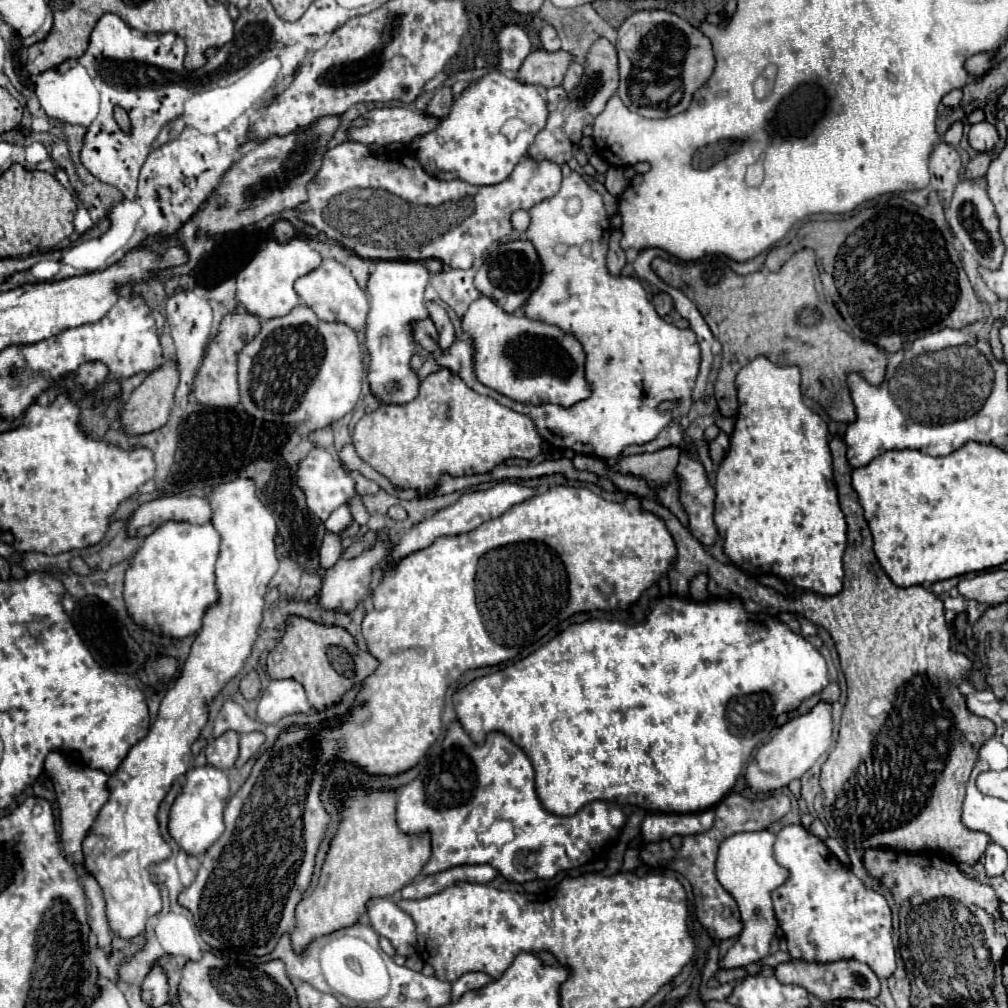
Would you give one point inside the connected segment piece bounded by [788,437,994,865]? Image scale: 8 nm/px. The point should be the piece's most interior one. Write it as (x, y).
(901, 786)

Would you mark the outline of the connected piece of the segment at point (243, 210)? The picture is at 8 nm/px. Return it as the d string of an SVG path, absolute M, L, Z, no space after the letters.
M326 115L318 119L312 127L298 129L284 137L272 135L264 139L254 151L248 151L240 157L240 161L226 171L216 187L216 199L208 201L204 211L198 213L196 225L198 235L214 235L226 231L238 231L250 223L256 223L272 213L282 213L288 209L296 209L308 199L308 183L314 179L322 165L322 157L328 149L328 139L334 137L340 115Z

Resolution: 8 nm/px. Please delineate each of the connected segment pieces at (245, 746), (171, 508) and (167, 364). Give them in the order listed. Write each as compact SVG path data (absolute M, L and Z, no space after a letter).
M246 733L246 735L240 735L240 755L238 755L238 761L236 761L236 767L240 769L258 749L260 745L264 743L264 735L262 733Z
M162 497L140 505L128 521L128 533L146 537L166 521L204 525L212 519L212 507L204 497Z
M164 361L162 367L158 367L156 371L152 371L142 385L138 385L130 399L124 403L122 411L120 411L120 419L124 425L126 433L148 433L154 429L160 429L170 415L170 409L174 407L174 391L178 387L178 365L176 361Z

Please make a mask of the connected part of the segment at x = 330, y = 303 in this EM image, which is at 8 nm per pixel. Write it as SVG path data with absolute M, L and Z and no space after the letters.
M324 259L320 267L310 271L308 275L300 277L294 283L294 291L298 293L300 301L310 307L318 319L328 321L328 323L344 323L356 333L360 333L366 327L366 315L368 315L368 297L366 293L358 287L356 279L350 275L348 267L334 259Z

